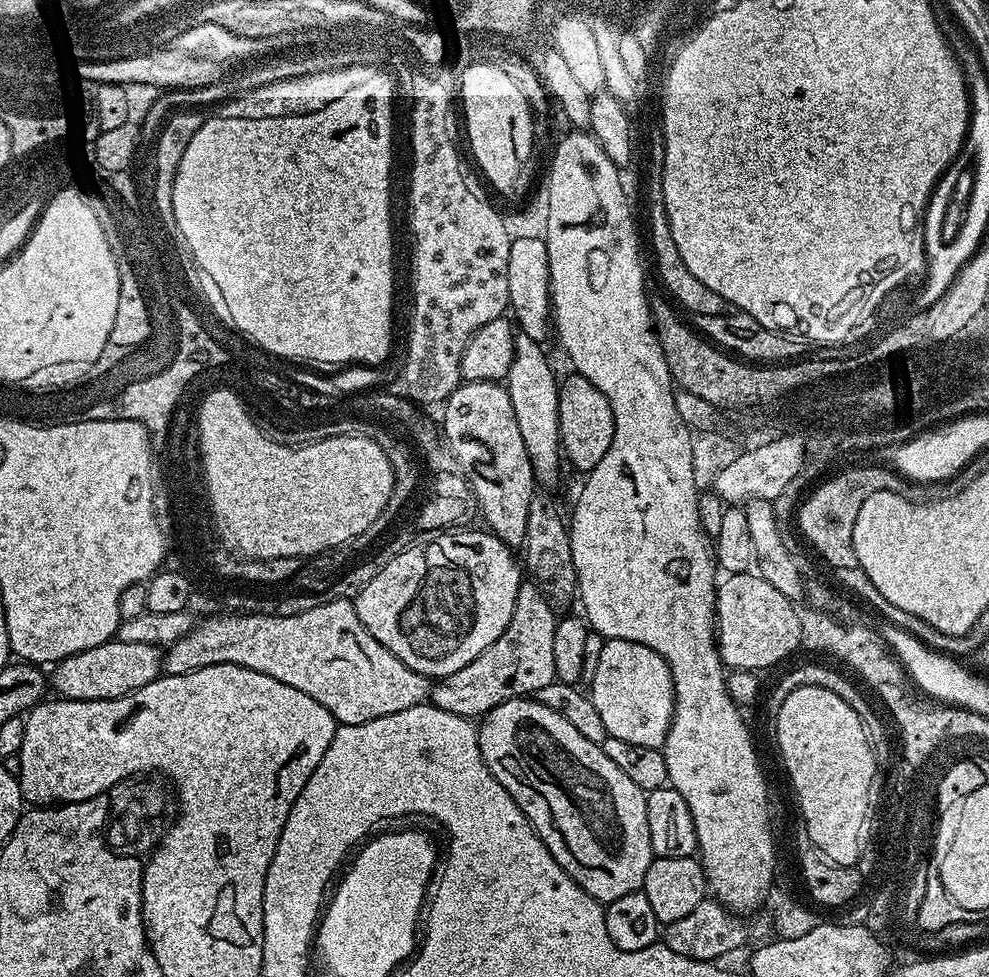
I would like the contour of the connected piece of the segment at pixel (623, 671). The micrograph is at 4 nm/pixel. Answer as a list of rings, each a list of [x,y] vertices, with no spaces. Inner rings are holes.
[[[605,639],[598,670],[590,682],[590,695],[609,736],[634,746],[663,749],[672,725],[676,695],[672,671],[667,662],[650,646],[629,640]]]

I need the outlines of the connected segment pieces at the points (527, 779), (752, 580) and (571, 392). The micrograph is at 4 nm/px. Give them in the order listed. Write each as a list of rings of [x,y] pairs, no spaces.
[[[534,698],[507,700],[494,706],[494,710],[487,712],[479,721],[476,737],[480,753],[490,774],[494,774],[494,778],[498,778],[498,782],[510,794],[510,798],[514,798],[514,802],[522,810],[522,814],[532,824],[533,830],[542,838],[546,850],[550,850],[550,854],[554,854],[554,862],[558,862],[558,866],[562,866],[562,870],[566,870],[566,874],[570,874],[570,878],[574,878],[574,882],[578,882],[578,886],[582,886],[582,890],[586,890],[586,894],[590,894],[595,900],[606,906],[610,902],[614,902],[614,898],[622,898],[626,894],[643,889],[646,870],[650,870],[654,859],[650,842],[650,822],[646,822],[648,798],[641,788],[634,786],[634,782],[630,782],[630,778],[626,778],[626,774],[622,774],[622,770],[618,770],[618,766],[614,766],[614,762],[610,762],[610,758],[606,758],[601,745],[590,742],[590,738],[584,737],[574,725],[566,722],[566,718],[562,718],[562,714],[558,714],[558,710],[550,710],[550,706],[542,706],[542,702],[538,702]]]
[[[734,572],[719,581],[716,589],[716,643],[720,659],[729,669],[761,670],[784,660],[795,648],[801,647],[801,613],[791,599],[785,597],[759,574]]]
[[[571,374],[559,381],[558,414],[560,415],[560,446],[563,455],[581,474],[587,474],[606,458],[606,450],[614,442],[616,419],[610,410],[610,402],[590,378]]]

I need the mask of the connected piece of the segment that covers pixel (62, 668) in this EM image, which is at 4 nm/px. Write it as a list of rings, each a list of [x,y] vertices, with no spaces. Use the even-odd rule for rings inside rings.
[[[119,638],[107,640],[102,646],[82,650],[77,656],[68,656],[50,672],[50,688],[65,700],[113,700],[134,690],[142,690],[162,675],[164,658],[161,649],[146,642],[122,642]]]

